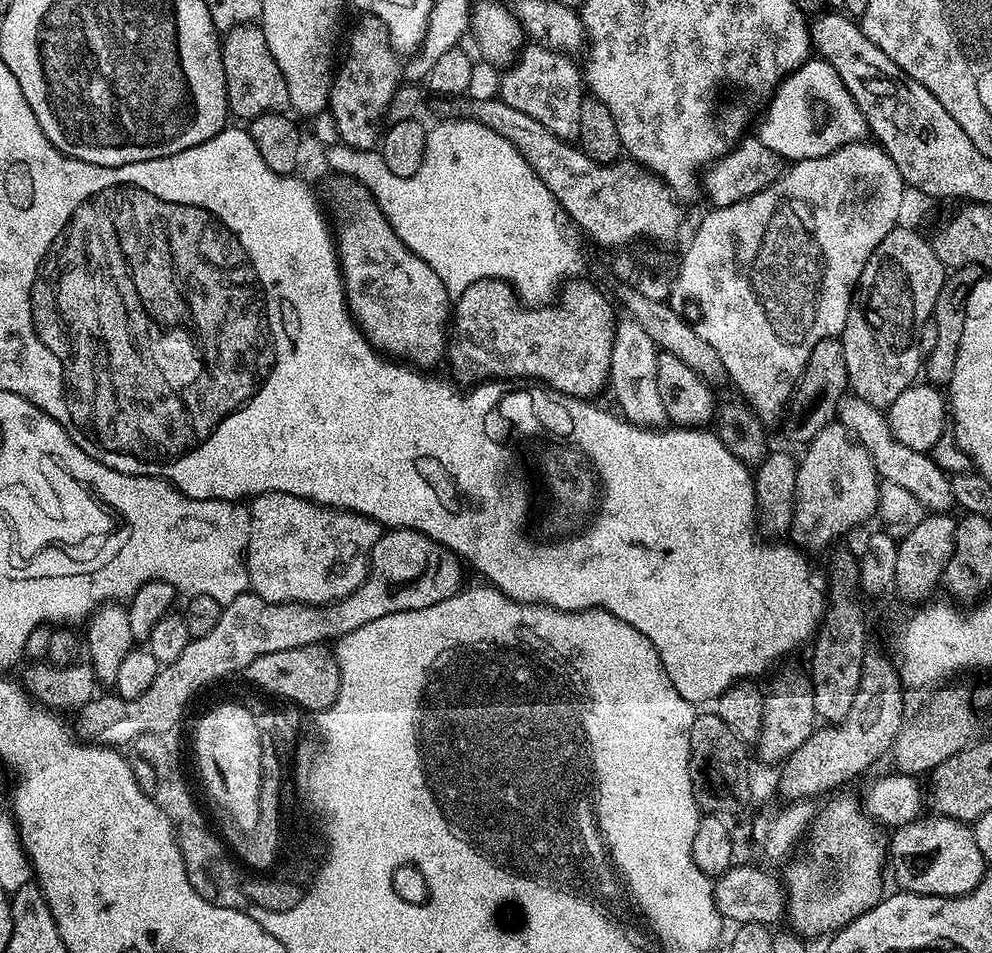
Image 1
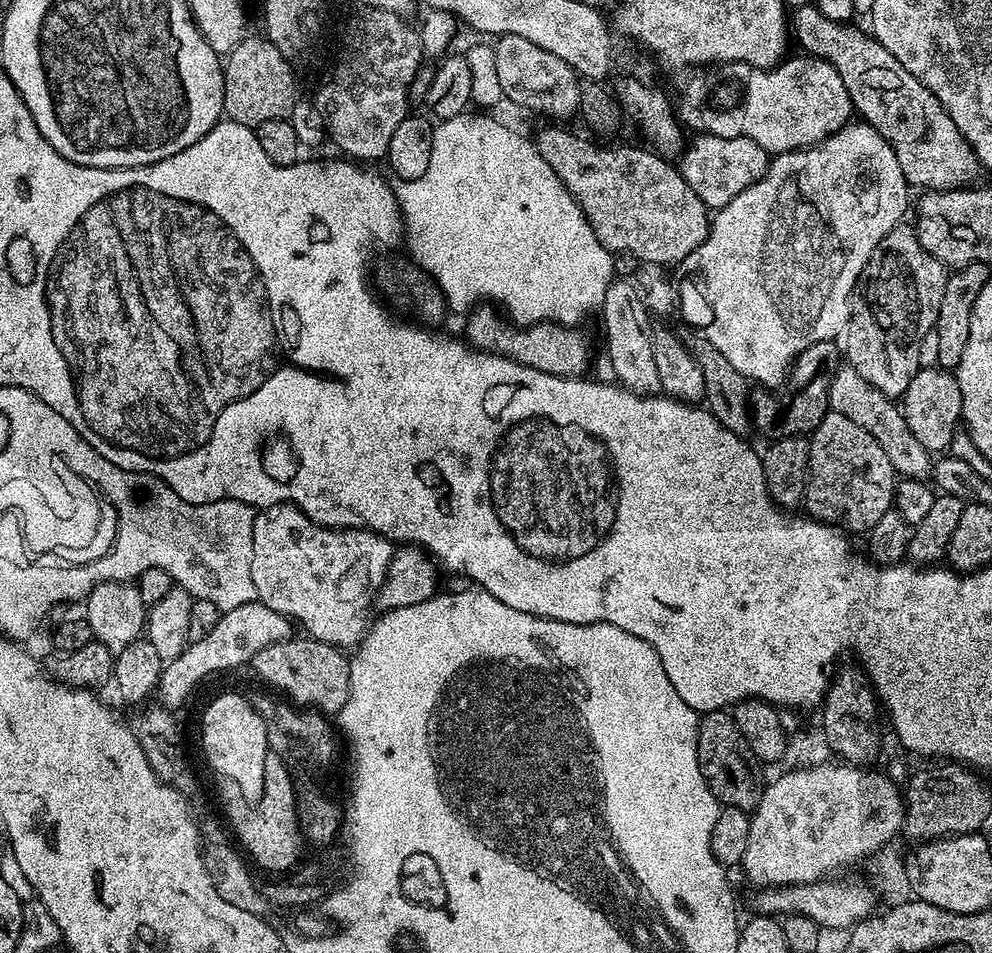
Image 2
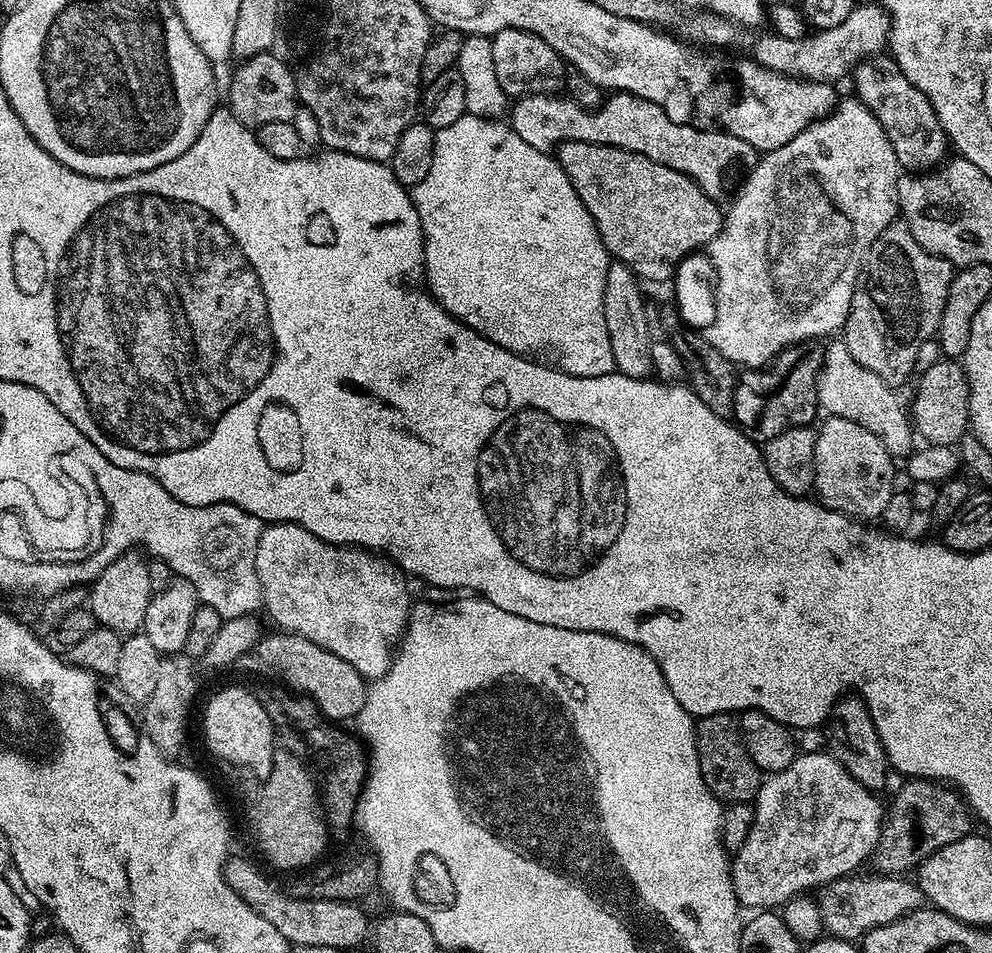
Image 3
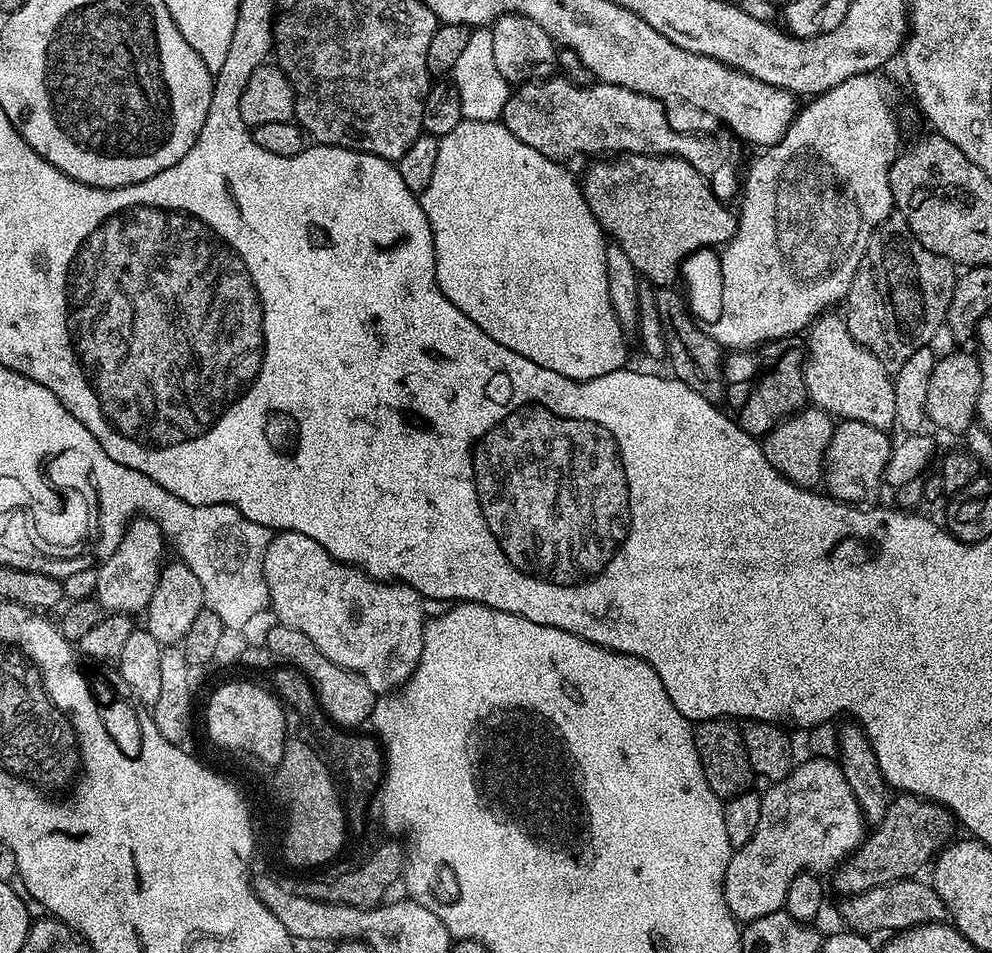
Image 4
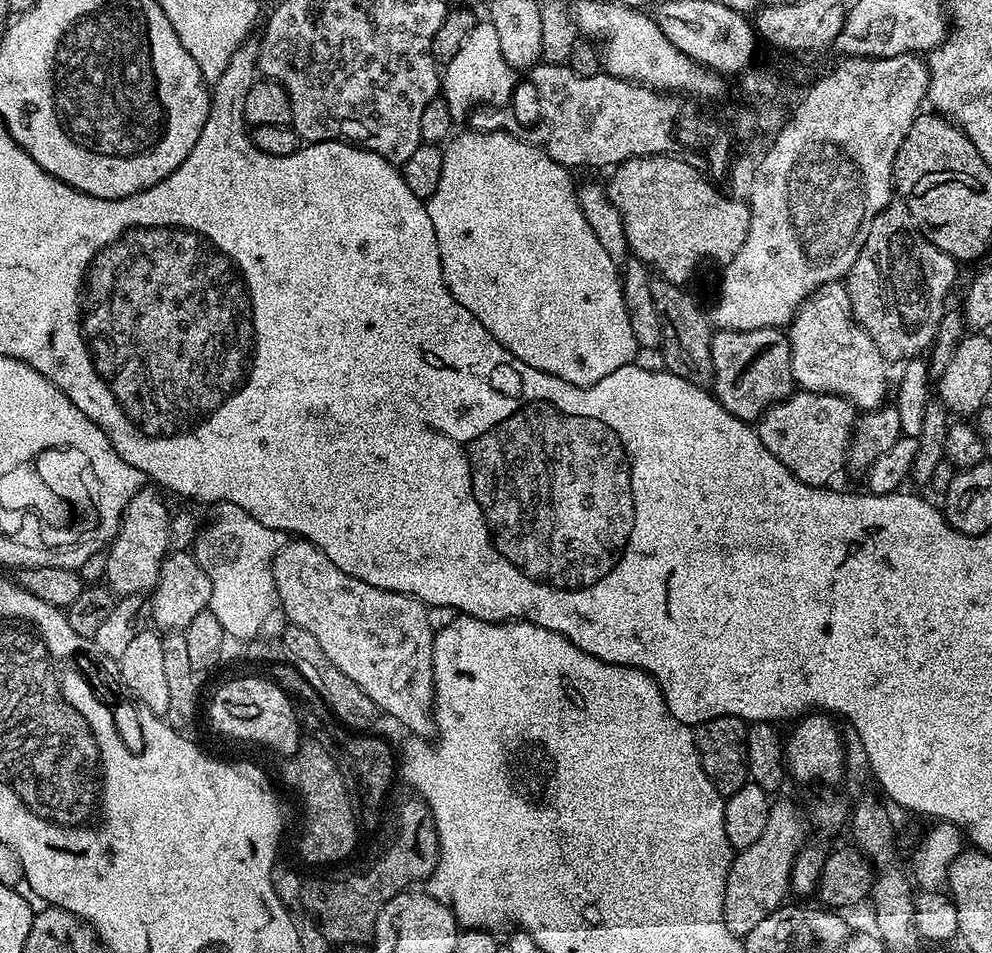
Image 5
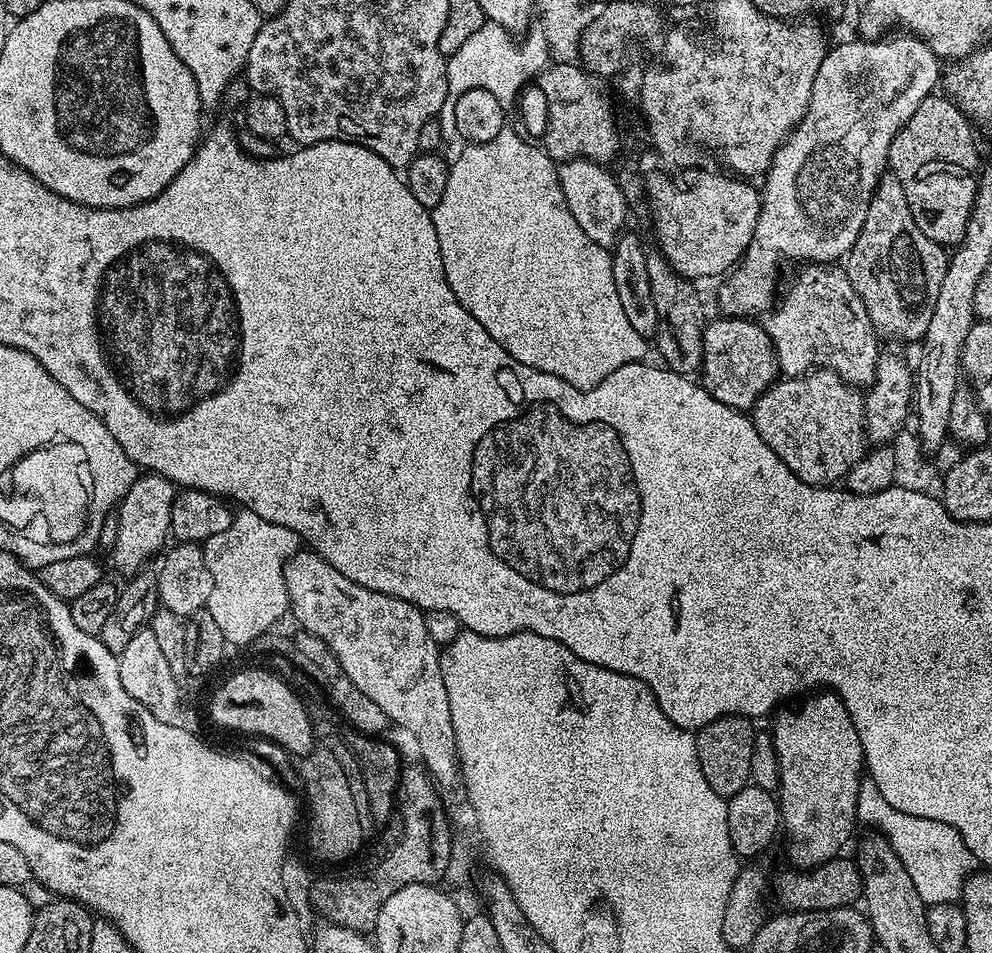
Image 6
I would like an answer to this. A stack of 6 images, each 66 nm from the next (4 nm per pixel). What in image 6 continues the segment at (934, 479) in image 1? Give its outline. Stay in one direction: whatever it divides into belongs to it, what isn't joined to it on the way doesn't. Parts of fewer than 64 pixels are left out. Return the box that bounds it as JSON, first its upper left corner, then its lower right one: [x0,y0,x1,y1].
[766,262,882,386]

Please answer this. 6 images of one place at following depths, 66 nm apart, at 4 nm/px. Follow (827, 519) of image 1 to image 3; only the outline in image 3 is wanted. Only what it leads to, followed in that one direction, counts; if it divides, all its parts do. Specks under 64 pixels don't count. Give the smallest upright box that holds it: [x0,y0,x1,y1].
[812,416,898,521]

